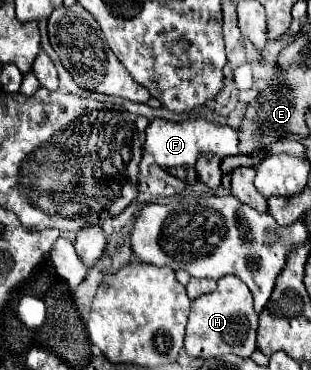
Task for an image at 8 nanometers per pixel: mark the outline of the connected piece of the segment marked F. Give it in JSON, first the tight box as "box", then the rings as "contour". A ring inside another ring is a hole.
{"box":[144,118,238,166],"contour":[[[206,118],[186,120],[186,122],[168,122],[168,120],[154,120],[146,128],[146,142],[144,150],[154,156],[156,164],[160,166],[194,166],[200,148],[214,148],[214,154],[220,158],[238,154],[238,136],[236,130],[230,126],[218,126],[208,122]]]}

